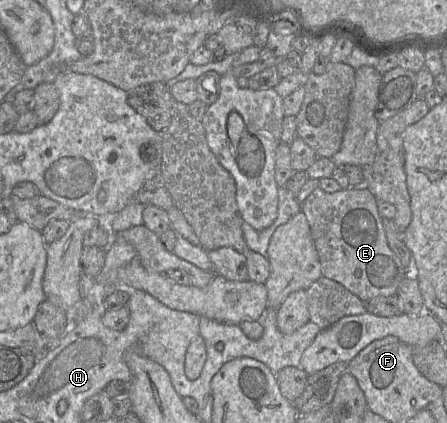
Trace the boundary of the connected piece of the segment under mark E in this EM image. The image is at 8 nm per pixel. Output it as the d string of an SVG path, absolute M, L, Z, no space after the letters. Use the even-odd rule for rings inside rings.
M366 186L341 189L334 193L327 193L317 187L301 203L301 211L308 220L323 277L338 282L363 302L375 297L397 294L407 269L389 247L382 217L378 213L377 198Z

